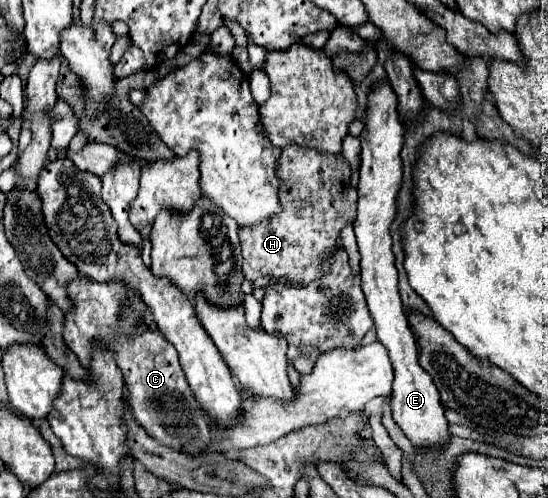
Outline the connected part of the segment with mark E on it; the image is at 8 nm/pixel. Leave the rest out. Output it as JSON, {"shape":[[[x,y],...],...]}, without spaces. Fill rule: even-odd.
{"shape":[[[379,84],[373,88],[369,94],[369,108],[367,108],[367,120],[365,120],[365,130],[359,136],[361,140],[361,178],[359,178],[359,200],[357,200],[357,218],[353,222],[357,244],[359,244],[359,254],[361,254],[361,288],[369,306],[369,312],[375,320],[377,328],[377,338],[379,342],[389,350],[389,358],[395,368],[395,380],[393,380],[393,400],[391,400],[391,410],[393,410],[393,420],[399,424],[399,428],[407,434],[413,446],[423,448],[423,446],[439,446],[449,440],[449,424],[443,414],[443,404],[439,400],[439,390],[435,388],[431,376],[419,366],[417,360],[417,344],[415,336],[407,324],[405,310],[401,306],[399,290],[397,290],[397,268],[395,268],[395,258],[391,252],[393,240],[391,240],[391,224],[395,220],[397,212],[397,192],[401,188],[403,180],[403,162],[401,162],[401,146],[403,146],[403,126],[399,124],[397,118],[397,96],[391,90],[391,86]]]}

